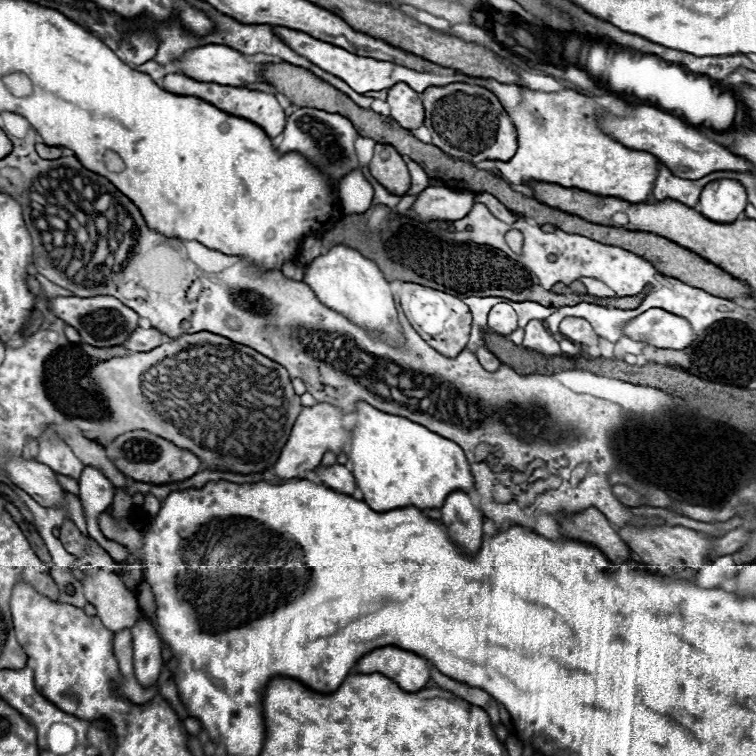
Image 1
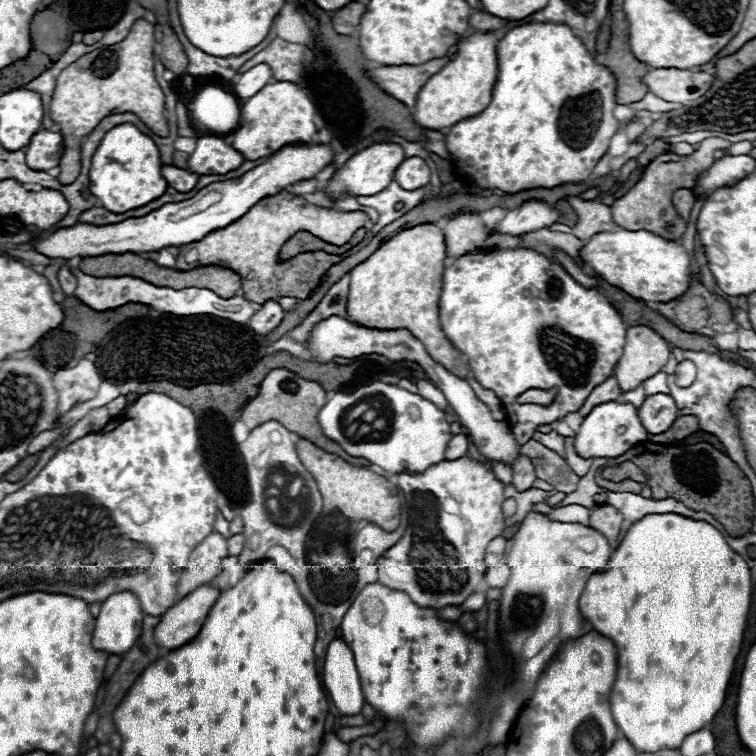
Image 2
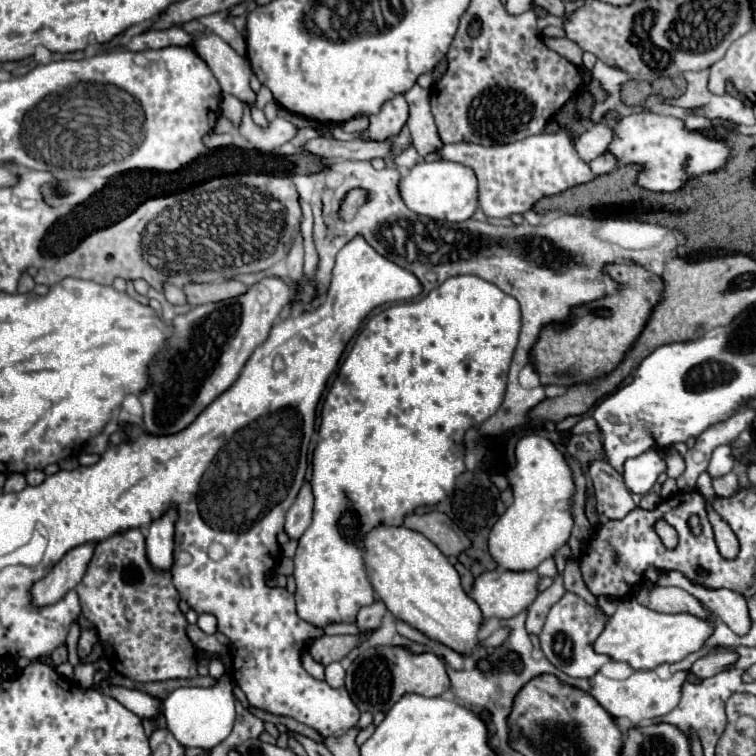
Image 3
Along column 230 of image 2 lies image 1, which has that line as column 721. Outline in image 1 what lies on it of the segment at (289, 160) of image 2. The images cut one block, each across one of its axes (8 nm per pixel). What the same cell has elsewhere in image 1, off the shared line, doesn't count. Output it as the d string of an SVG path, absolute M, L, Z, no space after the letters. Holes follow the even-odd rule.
M714 180L700 194L700 212L714 222L734 222L744 214L746 188L738 180Z

